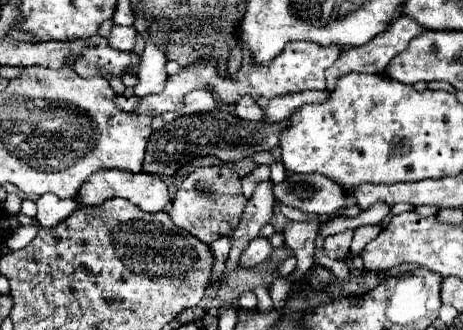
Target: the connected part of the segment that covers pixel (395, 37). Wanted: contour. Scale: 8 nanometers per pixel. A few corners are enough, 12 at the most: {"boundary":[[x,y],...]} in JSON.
{"boundary":[[399,16],[365,46],[343,50],[329,90],[349,72],[383,74],[423,26]]}

